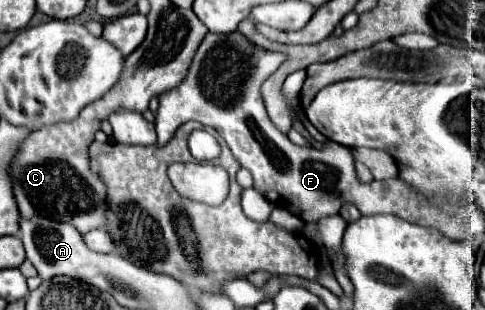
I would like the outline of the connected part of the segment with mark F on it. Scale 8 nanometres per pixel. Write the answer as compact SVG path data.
M237 31L233 35L209 35L207 33L205 41L201 43L201 47L191 63L187 77L181 81L179 87L175 87L173 91L167 91L167 95L159 97L159 109L157 109L157 119L155 119L155 131L157 131L155 145L163 147L167 143L167 135L175 133L179 125L183 125L187 121L201 121L205 127L213 127L225 139L227 147L231 149L233 157L241 163L241 167L251 171L255 191L259 191L267 201L275 203L275 207L281 207L281 209L287 209L289 213L295 213L307 225L319 223L323 217L337 215L345 203L351 203L365 217L379 215L379 213L381 215L397 215L409 223L431 227L451 241L467 239L467 231L455 219L447 217L439 209L425 203L425 199L421 199L417 193L413 193L407 185L403 185L401 179L395 177L393 181L385 181L385 183L383 181L373 181L373 183L359 181L349 147L341 147L339 143L333 143L333 141L329 141L325 145L325 149L297 147L287 139L287 135L281 135L273 127L273 123L269 123L269 117L265 115L265 107L263 107L261 95L259 95L259 85L263 83L263 79L267 79L267 75L271 75L281 65L283 59L285 57L281 53L267 53L267 51L253 47Z

